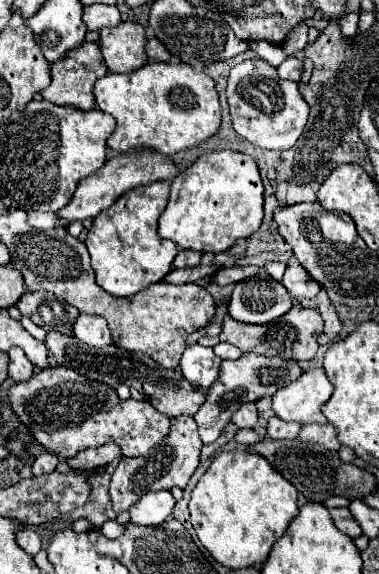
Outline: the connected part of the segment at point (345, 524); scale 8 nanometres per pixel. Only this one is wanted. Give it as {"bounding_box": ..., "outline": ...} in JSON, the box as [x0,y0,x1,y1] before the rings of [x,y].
{"bounding_box":[330,509,362,539],"outline":[[[330,509],[330,517],[332,517],[334,525],[336,525],[344,535],[348,535],[348,537],[352,537],[352,539],[362,535],[360,525],[352,519],[352,515],[350,515],[348,509]]]}

